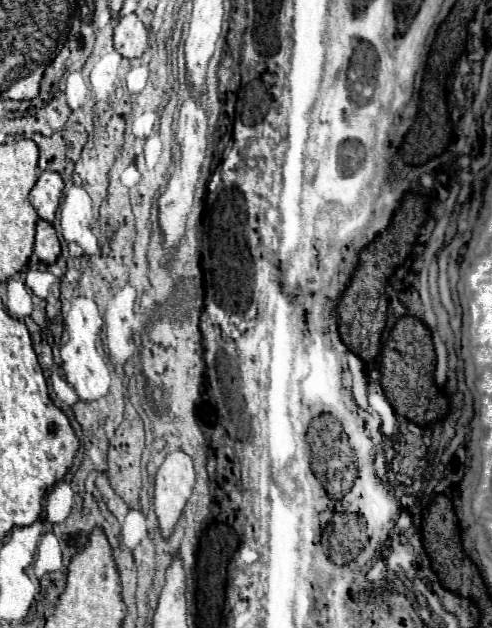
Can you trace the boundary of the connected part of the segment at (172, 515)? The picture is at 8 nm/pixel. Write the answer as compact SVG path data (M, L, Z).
M177 449L169 453L155 475L155 513L163 535L171 535L195 485L193 459Z

